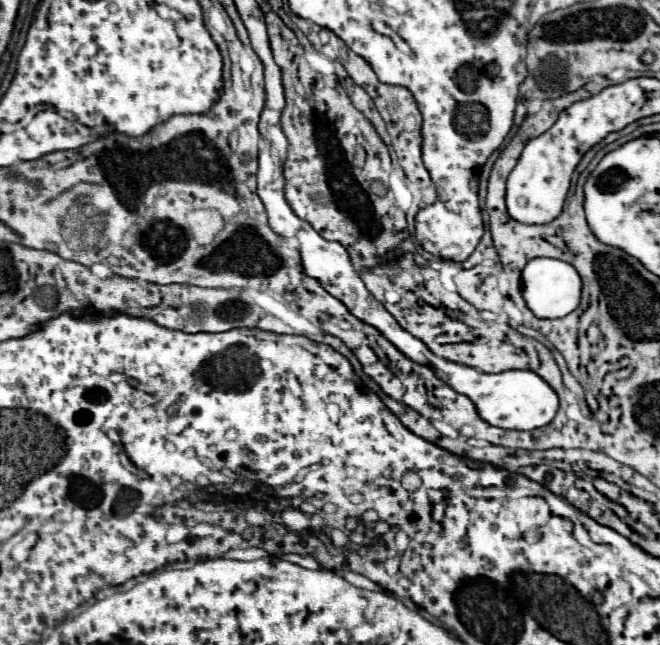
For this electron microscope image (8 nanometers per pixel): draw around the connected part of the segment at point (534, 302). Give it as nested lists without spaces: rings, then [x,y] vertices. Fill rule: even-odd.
[[[536,257],[526,263],[520,275],[522,281],[522,297],[528,305],[528,309],[540,317],[540,319],[558,319],[572,313],[580,303],[580,291],[582,281],[578,271],[560,259],[548,259],[548,257]]]

